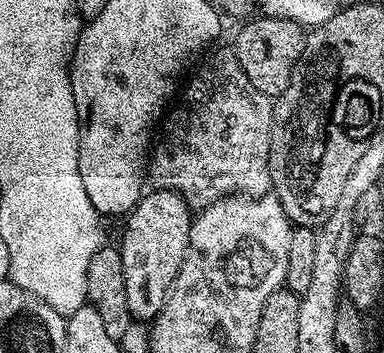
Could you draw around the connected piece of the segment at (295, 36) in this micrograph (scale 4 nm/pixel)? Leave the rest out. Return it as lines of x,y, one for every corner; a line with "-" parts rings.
258,16
257,21
251,21
239,29
233,48
237,63
241,63
241,71
249,75
249,83
257,87
267,97
279,97
285,87
289,87
289,79
293,75
293,67
299,56
303,54
305,44
305,29
295,21
285,18

